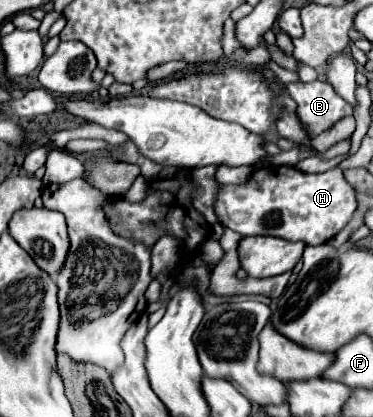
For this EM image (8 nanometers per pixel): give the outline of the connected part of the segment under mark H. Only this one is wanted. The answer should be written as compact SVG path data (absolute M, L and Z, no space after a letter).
M267 166L249 176L245 186L223 186L221 198L217 198L217 214L223 226L239 232L241 236L279 236L291 242L303 240L305 244L319 246L335 238L343 226L353 218L357 210L357 194L353 186L341 176L341 168L331 168L321 174L305 174L291 166Z

